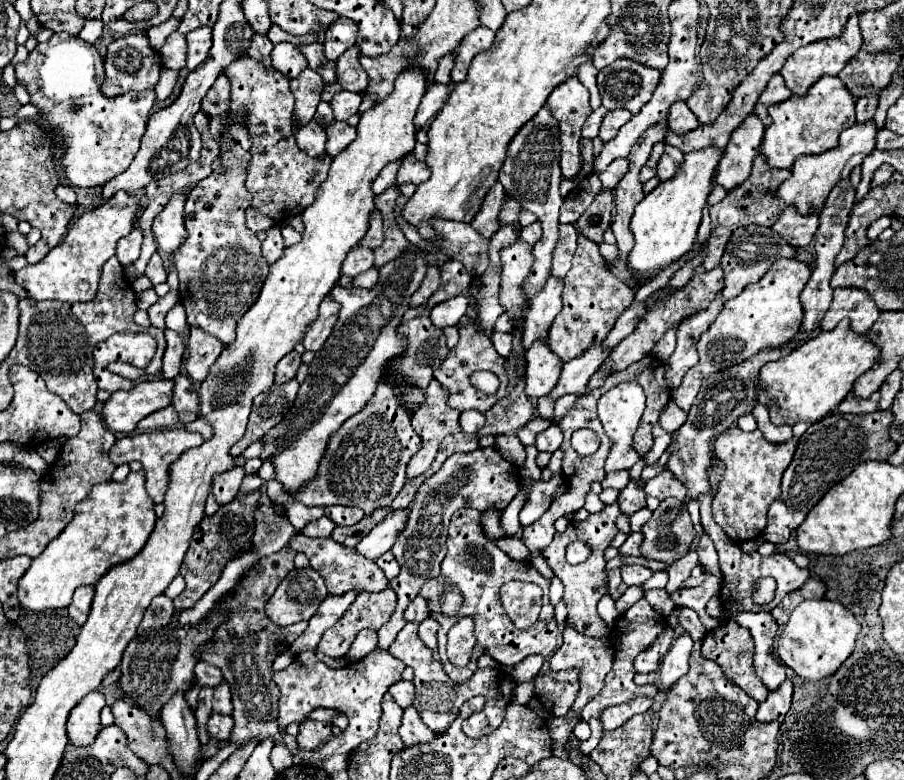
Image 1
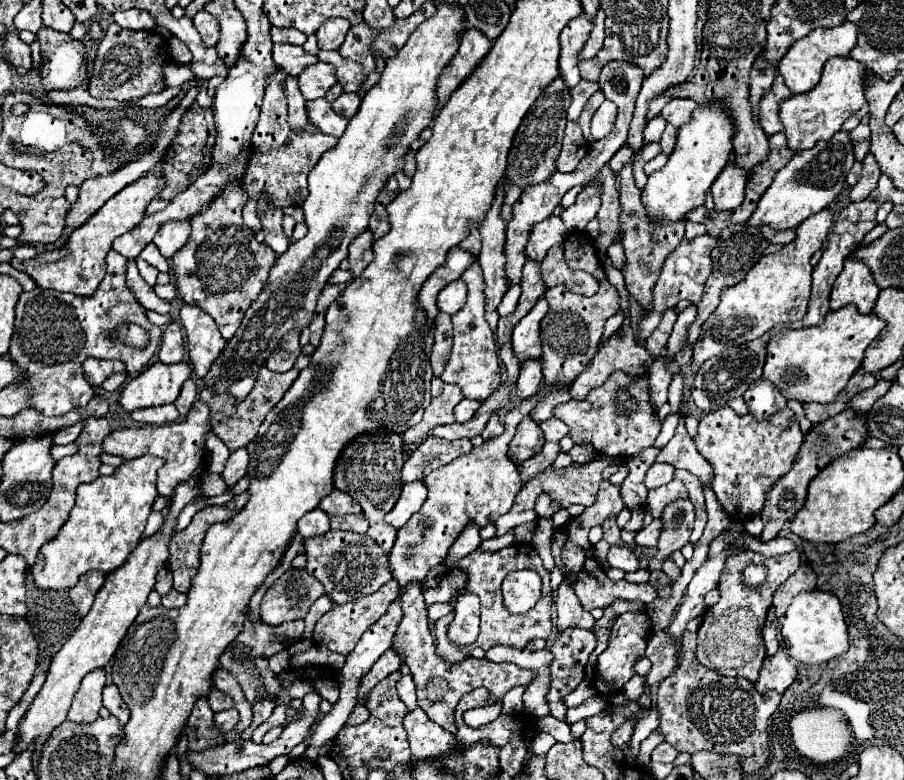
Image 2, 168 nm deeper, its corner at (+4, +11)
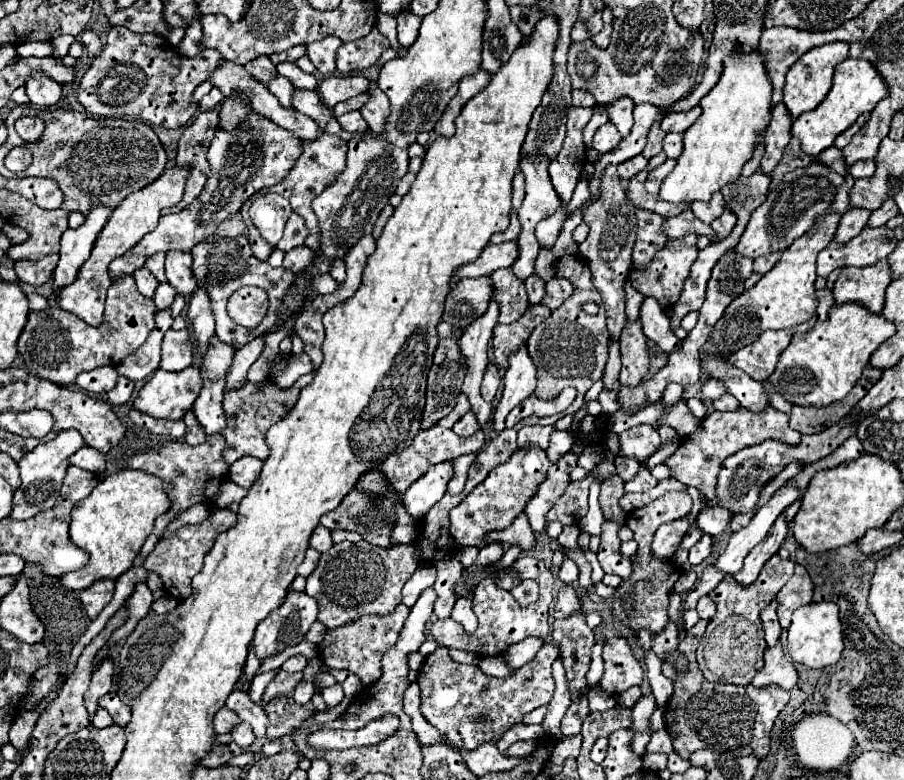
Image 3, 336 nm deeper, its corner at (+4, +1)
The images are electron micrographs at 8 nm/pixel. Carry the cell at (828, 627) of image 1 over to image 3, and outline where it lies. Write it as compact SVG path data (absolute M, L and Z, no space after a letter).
M831 601L809 603L799 607L793 613L791 625L787 629L787 651L793 661L809 669L823 669L837 663L843 653L843 627L839 619L839 607Z

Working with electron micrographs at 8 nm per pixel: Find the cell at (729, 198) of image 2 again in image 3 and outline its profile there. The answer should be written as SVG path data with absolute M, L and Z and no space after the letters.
M725 207L723 215L717 217L717 219L711 223L711 227L713 227L715 233L719 235L719 239L723 239L723 237L727 237L727 235L731 233L731 229L735 227L735 223L737 223L737 217L733 215L733 211L729 211L729 207Z

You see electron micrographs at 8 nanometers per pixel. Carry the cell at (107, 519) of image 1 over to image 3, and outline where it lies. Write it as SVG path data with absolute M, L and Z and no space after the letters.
M117 471L103 479L89 497L79 501L71 511L71 541L89 553L89 563L79 571L61 575L59 583L71 591L87 589L97 579L117 579L137 557L143 541L153 529L155 517L169 509L163 479L143 471Z

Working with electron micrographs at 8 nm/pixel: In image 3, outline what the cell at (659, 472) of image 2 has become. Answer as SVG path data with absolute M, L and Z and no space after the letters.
M641 467L641 471L637 473L637 477L631 479L629 483L625 483L625 491L635 491L635 493L647 491L647 489L655 487L655 483L657 483L657 479L651 475L651 471L647 471L645 467Z

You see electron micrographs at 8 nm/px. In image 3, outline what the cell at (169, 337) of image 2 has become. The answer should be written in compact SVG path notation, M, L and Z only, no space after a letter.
M169 329L163 339L161 349L161 369L165 371L183 371L193 363L193 349L189 341L189 331Z

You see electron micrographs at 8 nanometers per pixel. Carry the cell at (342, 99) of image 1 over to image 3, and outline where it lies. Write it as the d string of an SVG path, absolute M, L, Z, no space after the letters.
M359 111L345 113L345 115L341 115L337 121L339 121L339 125L341 125L345 131L349 131L351 135L361 133L361 131L365 131L365 129L367 129L367 123L365 123L365 119L361 117L361 113L359 113Z

